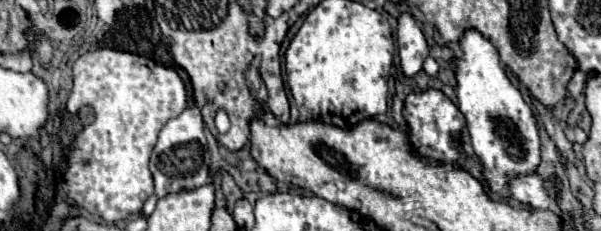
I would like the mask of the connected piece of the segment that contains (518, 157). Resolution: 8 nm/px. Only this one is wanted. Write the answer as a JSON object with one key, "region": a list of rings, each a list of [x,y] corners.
{"region":[[[466,29],[458,41],[458,47],[462,55],[452,59],[458,109],[466,117],[472,145],[476,155],[482,159],[484,177],[490,181],[490,189],[506,197],[508,175],[532,175],[536,165],[540,163],[538,125],[532,115],[532,109],[522,99],[522,93],[516,85],[512,85],[506,71],[502,69],[496,47],[486,37],[482,37],[482,33],[478,33],[476,29]]]}

